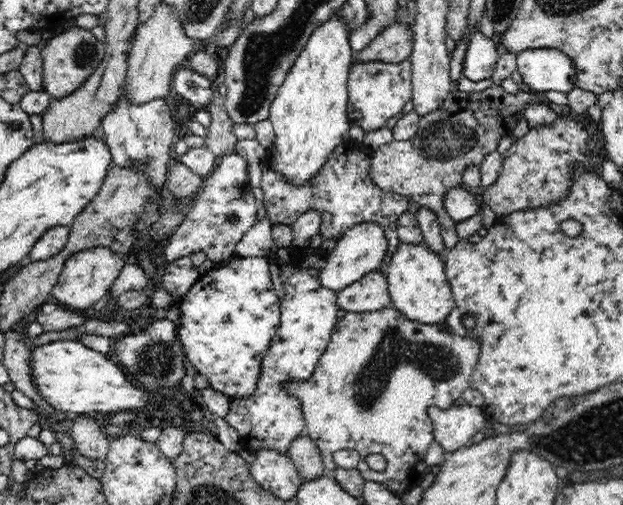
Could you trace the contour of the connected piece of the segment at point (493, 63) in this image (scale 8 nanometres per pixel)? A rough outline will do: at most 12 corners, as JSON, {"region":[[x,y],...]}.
{"region":[[480,23],[467,44],[462,74],[490,79],[498,65],[497,43]]}

